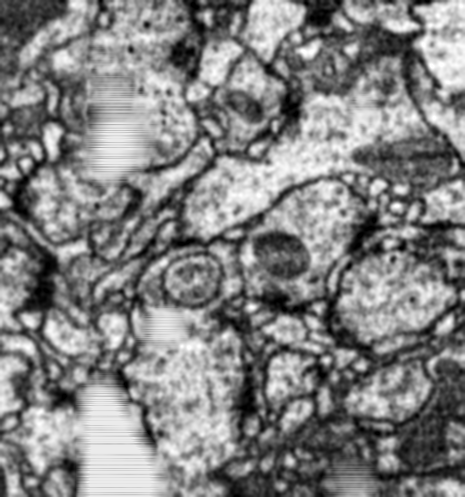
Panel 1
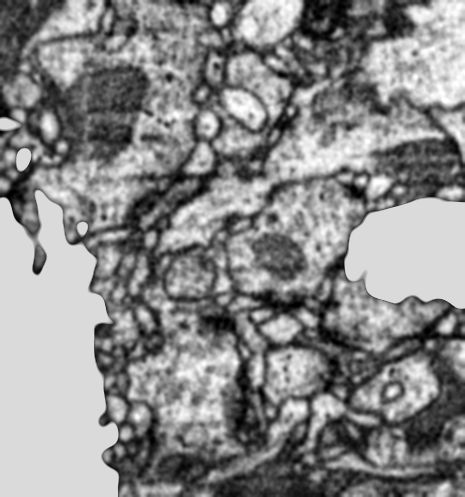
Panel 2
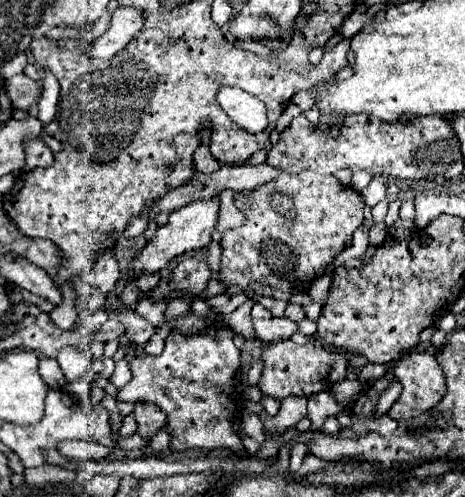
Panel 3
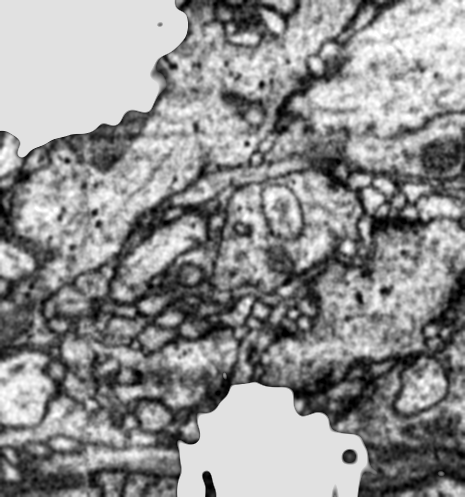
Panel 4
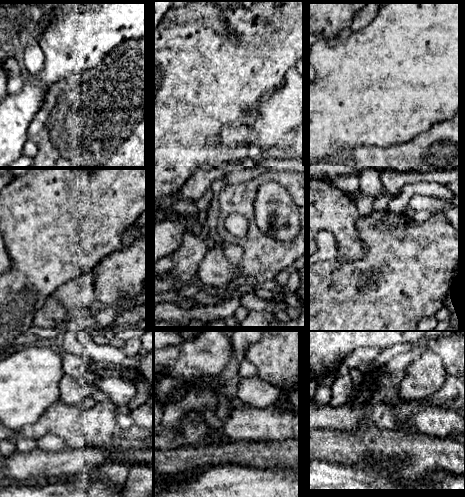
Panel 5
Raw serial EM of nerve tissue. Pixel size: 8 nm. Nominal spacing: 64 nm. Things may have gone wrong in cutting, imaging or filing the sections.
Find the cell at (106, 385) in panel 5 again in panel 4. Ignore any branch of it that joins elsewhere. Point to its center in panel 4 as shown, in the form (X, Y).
(184, 376)

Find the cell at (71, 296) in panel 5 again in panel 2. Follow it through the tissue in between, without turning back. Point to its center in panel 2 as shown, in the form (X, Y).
(108, 255)

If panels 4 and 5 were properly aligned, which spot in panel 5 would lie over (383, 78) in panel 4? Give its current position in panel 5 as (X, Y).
(375, 82)

